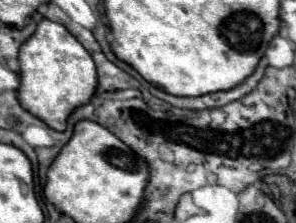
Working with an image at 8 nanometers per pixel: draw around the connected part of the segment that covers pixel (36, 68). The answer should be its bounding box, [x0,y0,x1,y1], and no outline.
[17,19,97,131]

